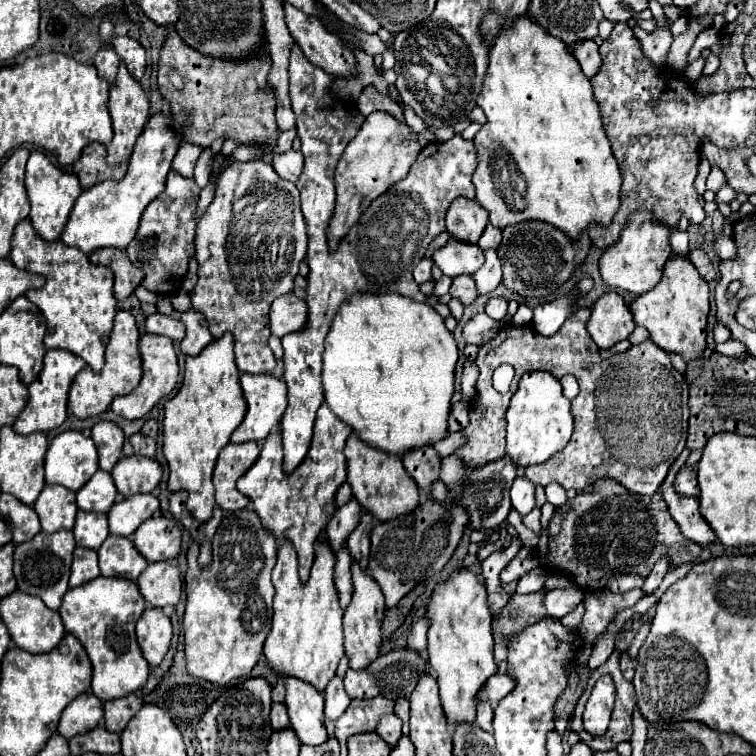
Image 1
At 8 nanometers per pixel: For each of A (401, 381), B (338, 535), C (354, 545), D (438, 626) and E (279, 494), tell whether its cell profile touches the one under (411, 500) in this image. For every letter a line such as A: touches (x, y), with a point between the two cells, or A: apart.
A: touches (374, 447)
B: touches (358, 502)
C: touches (371, 514)
D: apart
E: touches (345, 455)

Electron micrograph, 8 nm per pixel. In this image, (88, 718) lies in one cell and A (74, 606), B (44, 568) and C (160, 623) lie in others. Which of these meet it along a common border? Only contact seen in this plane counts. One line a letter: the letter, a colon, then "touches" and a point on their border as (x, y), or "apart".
A: touches (96, 696)
B: apart
C: apart

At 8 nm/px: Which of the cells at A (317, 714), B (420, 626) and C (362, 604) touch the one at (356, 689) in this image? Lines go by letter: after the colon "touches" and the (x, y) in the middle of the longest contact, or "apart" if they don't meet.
A: apart
B: touches (414, 651)
C: touches (366, 666)

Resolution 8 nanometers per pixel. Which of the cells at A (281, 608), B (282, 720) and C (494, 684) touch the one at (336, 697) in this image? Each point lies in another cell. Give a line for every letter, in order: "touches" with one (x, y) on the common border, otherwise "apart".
A: touches (328, 682)
B: apart
C: apart

